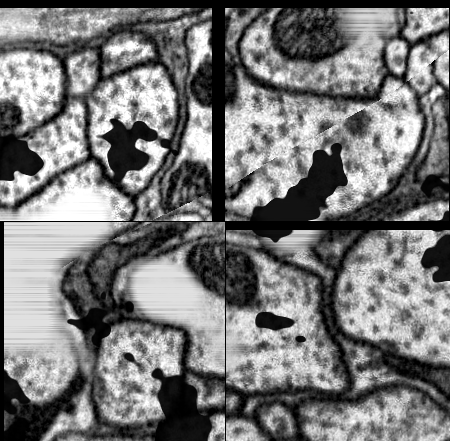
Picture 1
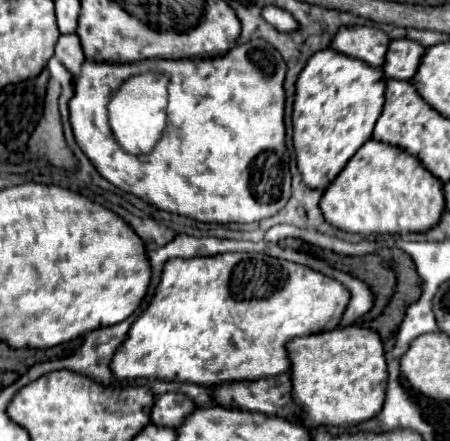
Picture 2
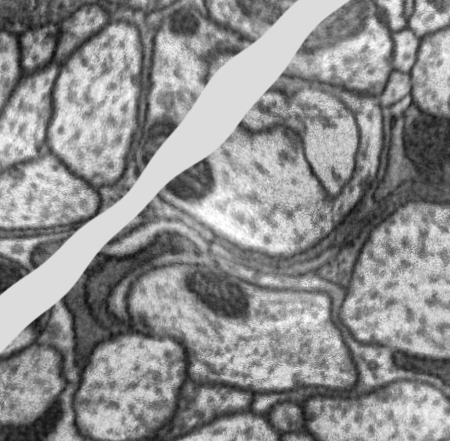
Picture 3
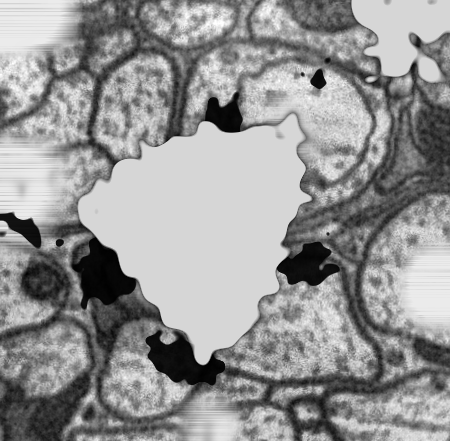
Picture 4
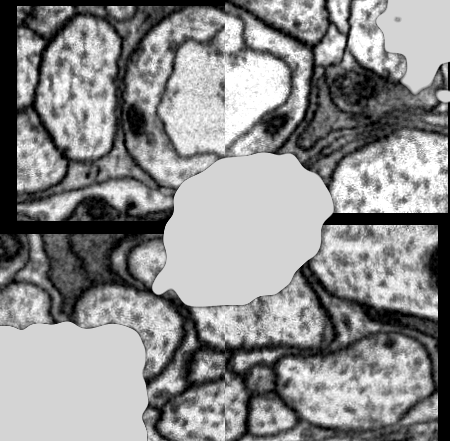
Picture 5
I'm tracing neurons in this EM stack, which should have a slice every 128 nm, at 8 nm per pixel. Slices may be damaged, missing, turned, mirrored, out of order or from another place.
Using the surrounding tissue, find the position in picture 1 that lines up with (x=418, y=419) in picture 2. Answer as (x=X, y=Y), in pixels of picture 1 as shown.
(x=68, y=421)

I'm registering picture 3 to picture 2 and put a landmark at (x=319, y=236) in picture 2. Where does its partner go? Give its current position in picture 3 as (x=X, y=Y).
(x=136, y=233)

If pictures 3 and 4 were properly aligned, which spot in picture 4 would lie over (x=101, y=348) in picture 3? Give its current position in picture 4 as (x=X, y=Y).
(x=112, y=331)

